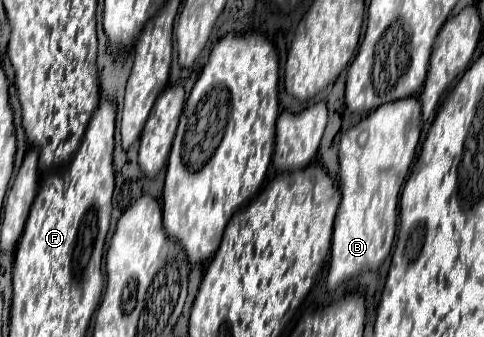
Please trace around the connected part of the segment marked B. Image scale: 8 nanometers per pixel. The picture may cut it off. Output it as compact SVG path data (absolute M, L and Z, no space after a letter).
M415 97L387 102L341 136L339 190L341 204L335 218L327 288L333 292L341 282L363 268L377 270L389 256L397 230L397 204L401 186L415 158L421 134L421 104Z

